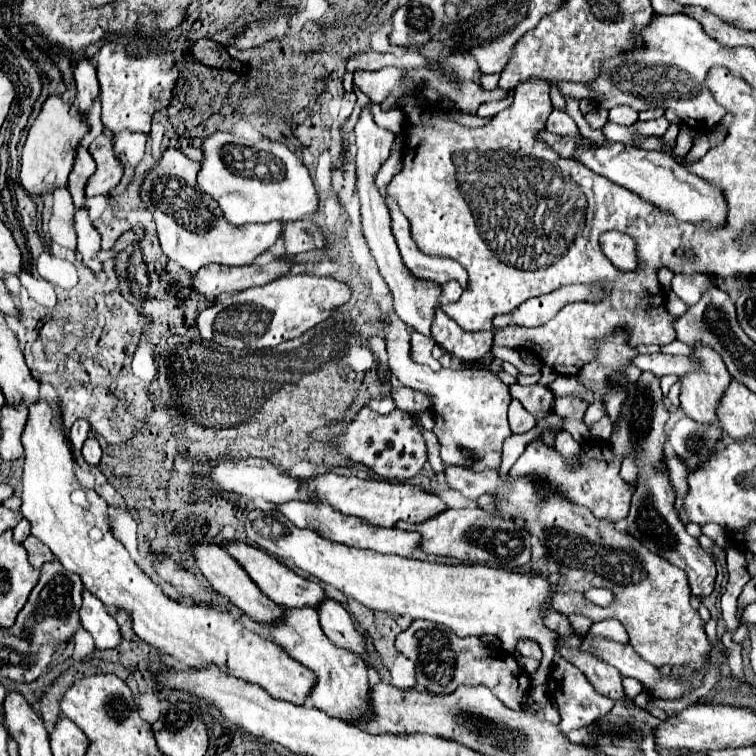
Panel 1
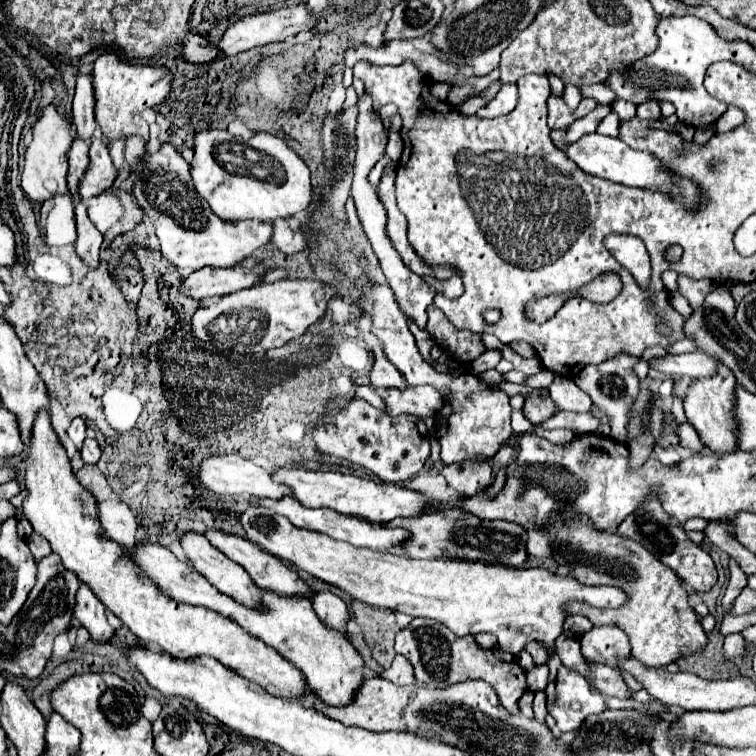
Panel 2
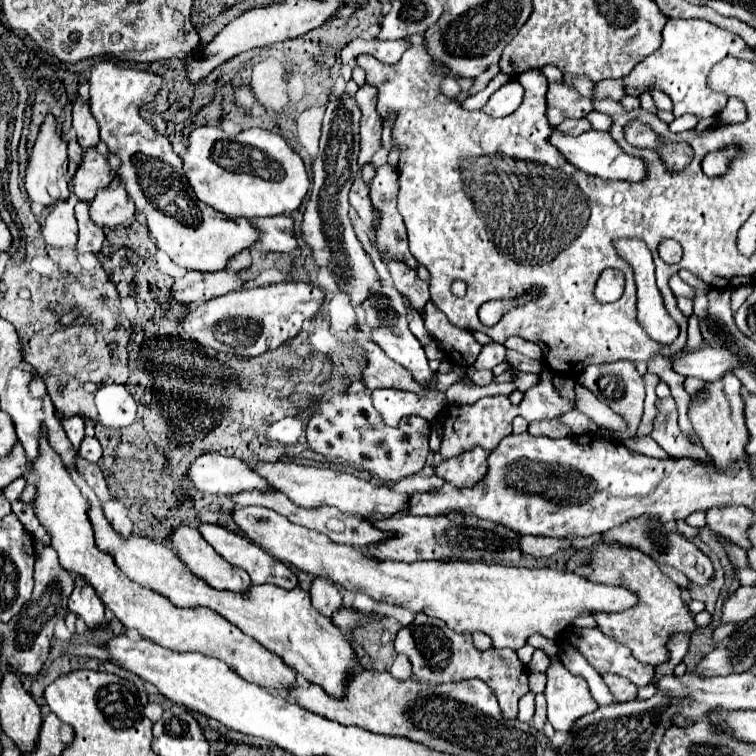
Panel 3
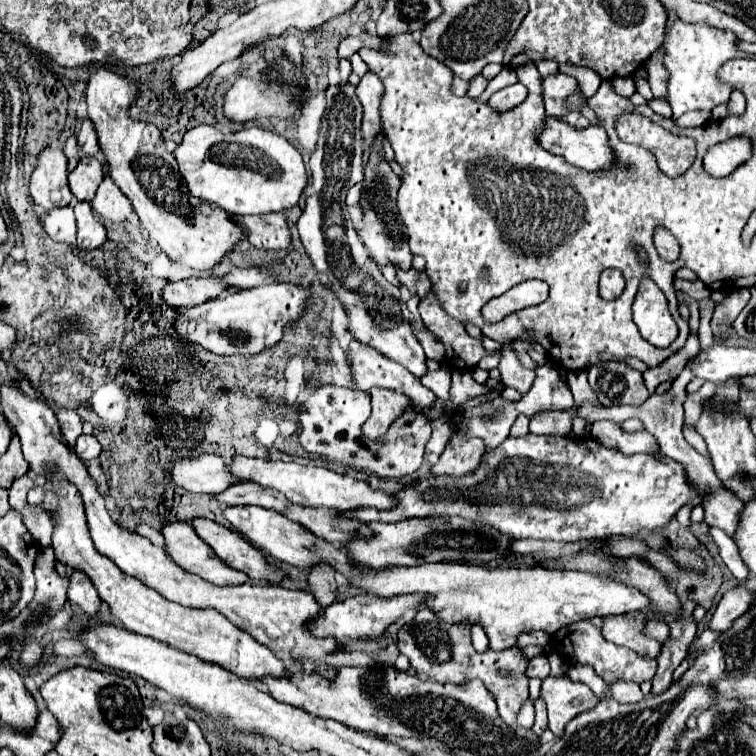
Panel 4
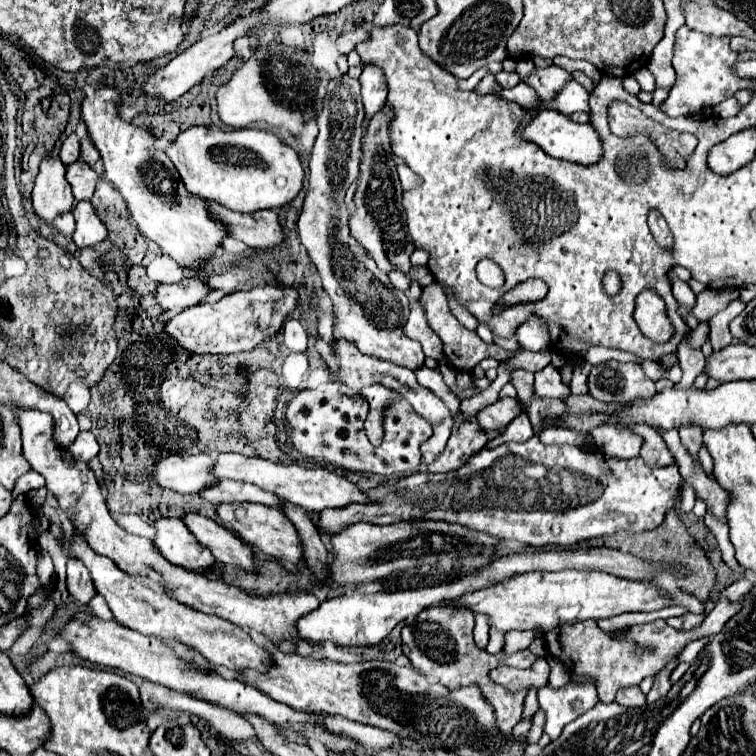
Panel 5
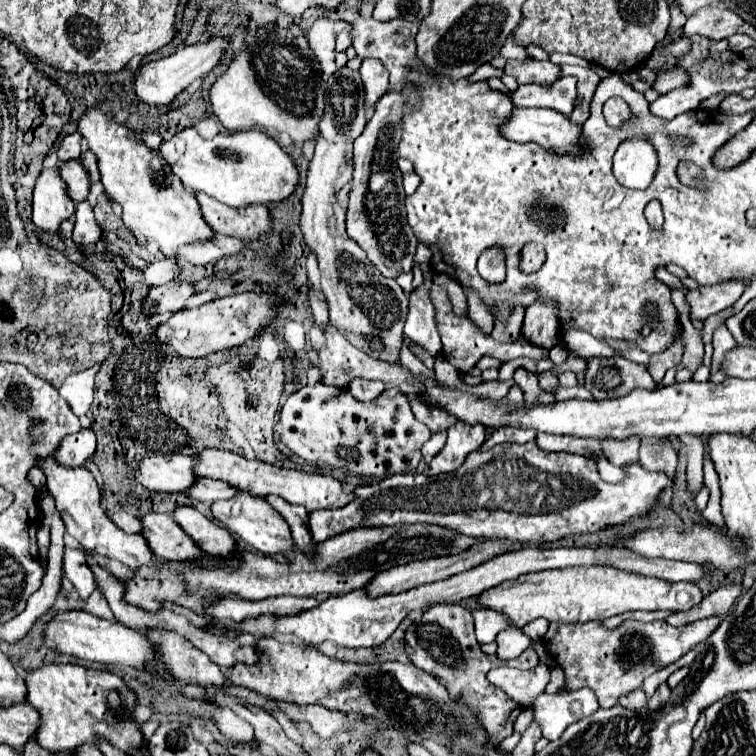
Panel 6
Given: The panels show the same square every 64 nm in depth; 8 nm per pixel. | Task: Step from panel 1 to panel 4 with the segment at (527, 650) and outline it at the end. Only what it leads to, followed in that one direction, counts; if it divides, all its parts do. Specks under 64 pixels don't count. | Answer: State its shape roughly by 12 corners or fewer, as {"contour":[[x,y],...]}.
{"contour":[[536,656],[526,668],[526,678],[546,680],[550,666],[546,656]]}

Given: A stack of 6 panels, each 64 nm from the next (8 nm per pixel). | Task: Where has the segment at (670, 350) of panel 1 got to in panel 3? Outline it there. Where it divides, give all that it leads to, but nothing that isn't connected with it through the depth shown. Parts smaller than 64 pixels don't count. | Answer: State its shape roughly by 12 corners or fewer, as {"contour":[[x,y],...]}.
{"contour":[[692,314],[688,318],[688,340],[684,350],[698,350],[703,339],[699,320]]}

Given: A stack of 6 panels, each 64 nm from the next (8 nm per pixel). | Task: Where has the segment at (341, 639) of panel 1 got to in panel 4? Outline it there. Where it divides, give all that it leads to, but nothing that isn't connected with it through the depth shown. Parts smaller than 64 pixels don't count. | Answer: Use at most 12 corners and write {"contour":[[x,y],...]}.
{"contour":[[326,562],[308,572],[318,604],[336,600],[336,570]]}

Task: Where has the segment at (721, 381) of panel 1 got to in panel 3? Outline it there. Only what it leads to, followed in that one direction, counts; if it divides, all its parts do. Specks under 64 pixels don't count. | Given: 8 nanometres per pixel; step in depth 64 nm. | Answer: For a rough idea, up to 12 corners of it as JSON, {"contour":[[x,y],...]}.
{"contour":[[740,380],[706,382],[688,412],[718,470],[748,458]]}

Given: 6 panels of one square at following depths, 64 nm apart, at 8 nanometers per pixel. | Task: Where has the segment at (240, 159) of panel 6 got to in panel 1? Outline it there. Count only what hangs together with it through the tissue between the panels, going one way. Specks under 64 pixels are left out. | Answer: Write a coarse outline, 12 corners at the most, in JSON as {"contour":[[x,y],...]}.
{"contour":[[202,142],[198,186],[234,226],[300,220],[318,194],[282,142]]}

